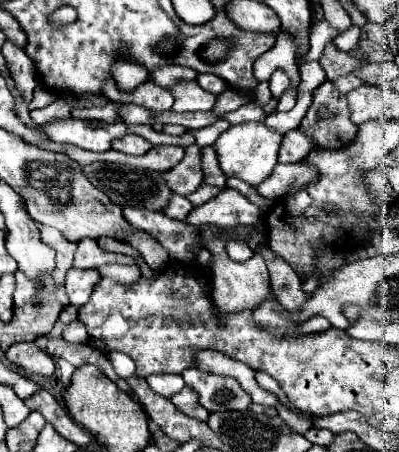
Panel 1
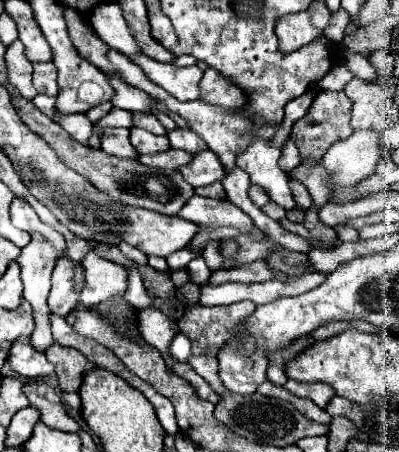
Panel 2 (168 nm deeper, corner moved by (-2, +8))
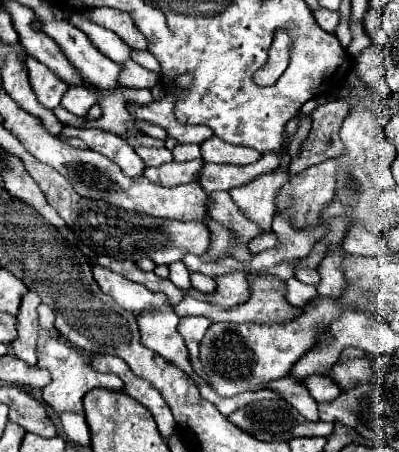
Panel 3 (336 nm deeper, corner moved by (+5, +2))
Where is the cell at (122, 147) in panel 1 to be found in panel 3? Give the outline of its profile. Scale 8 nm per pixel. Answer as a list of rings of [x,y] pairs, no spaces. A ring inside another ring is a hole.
[[[136,148],[136,154],[144,160],[146,166],[160,166],[164,162],[172,162],[172,152],[168,148]]]

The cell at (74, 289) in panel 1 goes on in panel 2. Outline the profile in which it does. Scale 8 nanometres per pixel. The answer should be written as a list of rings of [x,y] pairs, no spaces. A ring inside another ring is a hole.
[[[89,252],[81,262],[85,266],[85,288],[79,294],[81,304],[95,306],[127,290],[127,268]]]

